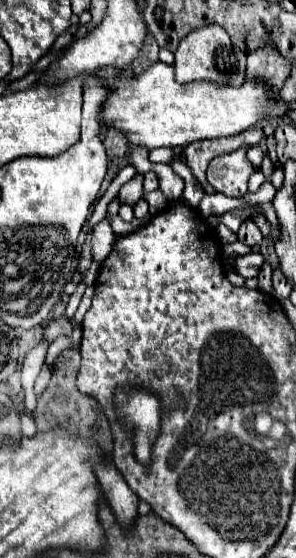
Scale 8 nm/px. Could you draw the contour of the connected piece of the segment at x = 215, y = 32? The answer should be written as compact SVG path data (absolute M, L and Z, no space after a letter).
M212 23L204 25L200 29L194 29L188 37L184 37L174 53L174 71L178 83L190 83L190 81L212 81L216 85L232 85L240 87L244 83L244 71L246 71L246 55L238 51L238 47L232 45L228 33Z

